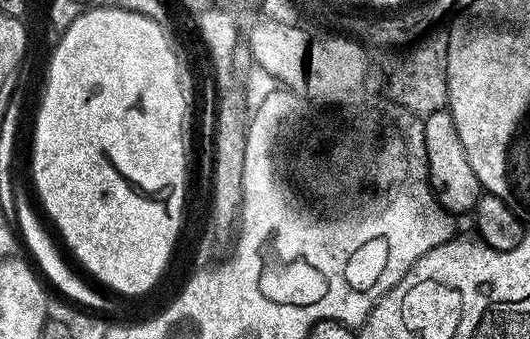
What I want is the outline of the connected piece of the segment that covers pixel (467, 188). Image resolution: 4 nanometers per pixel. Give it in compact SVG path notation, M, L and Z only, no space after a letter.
M449 108L426 115L423 127L428 184L435 201L451 215L469 214L478 208L478 201L484 196L484 190L480 179L476 179L476 171L472 171L472 163L468 163L464 143L460 143L460 134L456 131L456 123Z

